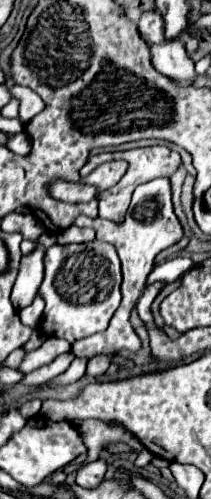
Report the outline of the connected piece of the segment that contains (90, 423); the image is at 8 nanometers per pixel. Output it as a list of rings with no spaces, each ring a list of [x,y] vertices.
[[[88,419],[88,421],[78,421],[76,423],[80,429],[82,429],[82,433],[84,433],[84,441],[86,441],[86,445],[88,445],[88,455],[86,455],[86,463],[92,463],[98,460],[100,455],[100,449],[106,445],[106,441],[108,439],[116,439],[116,441],[126,441],[130,447],[136,447],[136,451],[142,451],[144,447],[142,447],[142,443],[134,437],[134,435],[130,435],[124,427],[120,427],[120,425],[114,425],[114,429],[112,429],[112,425],[108,425],[108,423],[102,423],[102,421],[94,421],[94,419]]]

